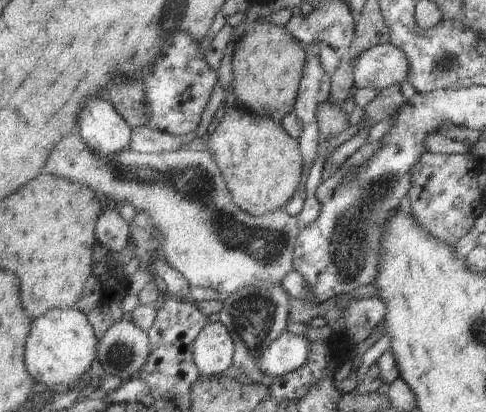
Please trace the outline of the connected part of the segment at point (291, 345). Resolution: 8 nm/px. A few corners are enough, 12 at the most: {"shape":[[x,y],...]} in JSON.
{"shape":[[285,331],[258,366],[272,377],[302,368],[312,352],[303,334]]}

